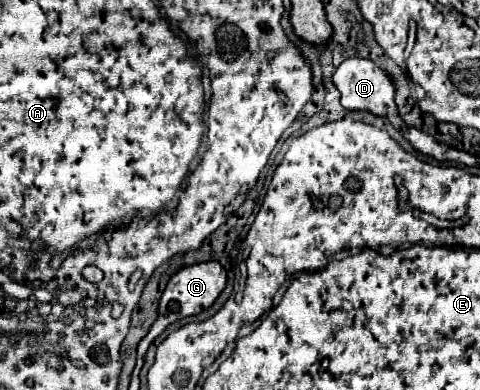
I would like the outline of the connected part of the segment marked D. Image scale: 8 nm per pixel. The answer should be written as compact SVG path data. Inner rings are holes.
M364 58L344 60L334 72L334 86L340 90L342 106L346 110L366 110L374 116L388 118L398 130L404 128L404 122L398 116L398 108L394 104L394 84L390 76L386 76L386 72L382 72L376 64L372 64L372 60L364 60Z

